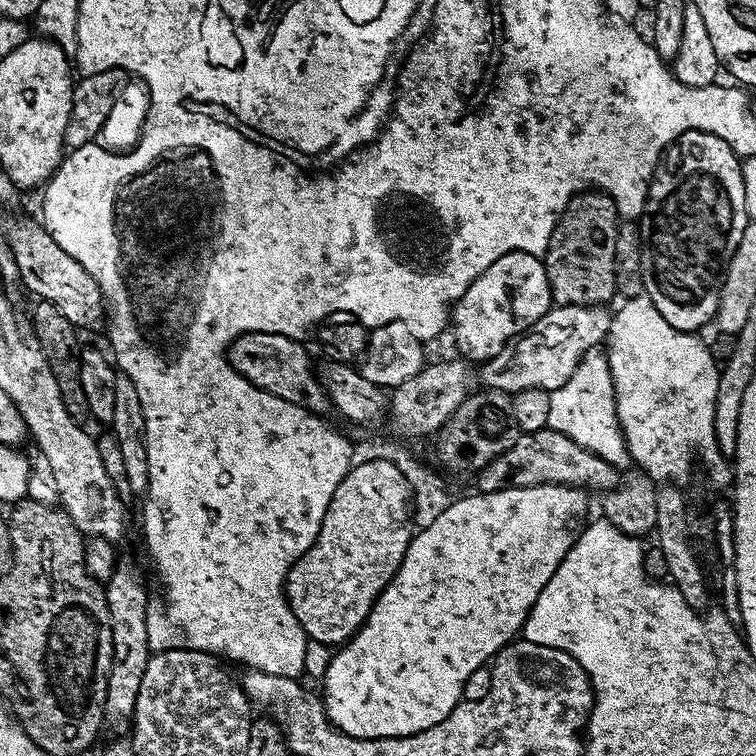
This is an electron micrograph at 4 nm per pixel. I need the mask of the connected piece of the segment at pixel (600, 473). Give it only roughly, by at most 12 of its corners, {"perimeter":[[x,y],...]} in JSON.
{"perimeter":[[521,434],[476,492],[565,484],[603,494],[618,469],[566,434]]}

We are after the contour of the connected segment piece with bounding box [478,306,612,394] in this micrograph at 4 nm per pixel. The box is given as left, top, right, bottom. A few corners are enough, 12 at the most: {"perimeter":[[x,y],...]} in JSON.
{"perimeter":[[556,306],[478,372],[485,389],[548,392],[603,345],[604,306]]}

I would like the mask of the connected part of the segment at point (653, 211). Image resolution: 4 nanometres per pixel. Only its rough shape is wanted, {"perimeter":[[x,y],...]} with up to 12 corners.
{"perimeter":[[684,132],[638,221],[644,295],[713,323],[750,217],[728,140]]}

